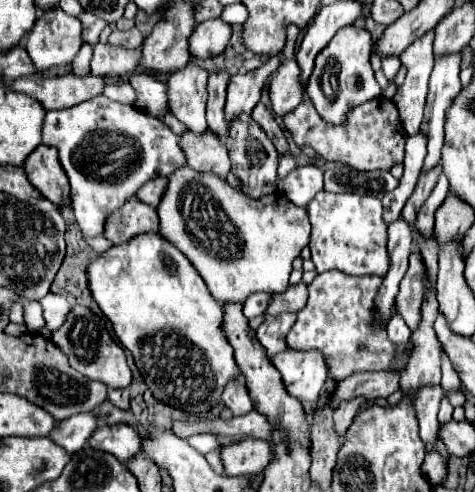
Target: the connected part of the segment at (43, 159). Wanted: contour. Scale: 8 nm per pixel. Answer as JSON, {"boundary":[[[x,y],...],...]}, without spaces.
{"boundary":[[[38,146],[24,164],[28,182],[58,208],[70,204],[70,184],[58,162],[58,152],[48,146]]]}

